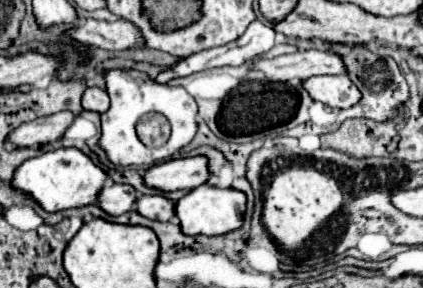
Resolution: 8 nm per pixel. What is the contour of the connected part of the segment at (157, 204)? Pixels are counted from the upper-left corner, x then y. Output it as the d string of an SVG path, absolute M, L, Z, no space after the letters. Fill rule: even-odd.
M147 194L147 196L141 196L135 204L137 212L151 218L151 220L161 220L161 222L167 222L175 216L175 210L173 210L175 202L171 202L169 198L165 198L163 194Z

